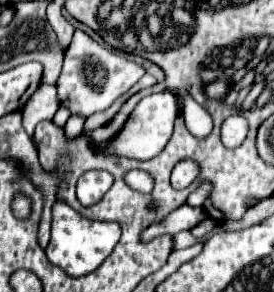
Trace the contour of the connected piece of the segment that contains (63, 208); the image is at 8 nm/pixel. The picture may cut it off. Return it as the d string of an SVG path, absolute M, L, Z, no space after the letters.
M57 198L57 202L53 204L51 240L45 254L51 264L62 268L70 276L85 276L101 266L101 262L119 242L119 236L121 236L121 228L115 222L99 222L99 220L83 218L79 212L75 212L71 206L67 206Z

